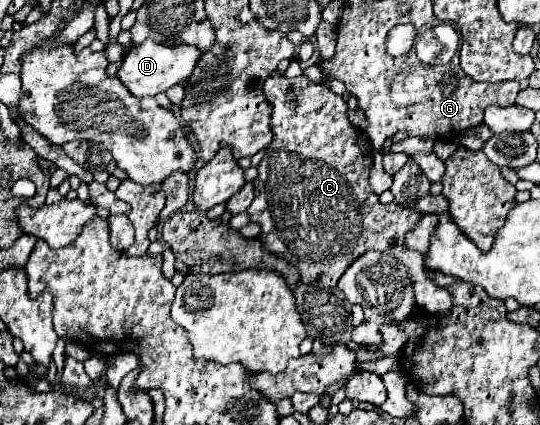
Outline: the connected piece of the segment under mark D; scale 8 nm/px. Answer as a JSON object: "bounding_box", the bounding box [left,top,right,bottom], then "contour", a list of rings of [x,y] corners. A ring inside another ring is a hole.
{"bounding_box":[117,41,201,97],"contour":[[[145,41],[141,45],[133,45],[127,51],[127,55],[117,71],[117,77],[135,97],[157,95],[157,93],[167,91],[173,85],[183,83],[189,77],[189,73],[193,71],[199,57],[201,57],[201,51],[197,51],[197,47],[189,47],[185,43],[183,45],[163,45],[163,43],[155,43],[155,41]]]}

